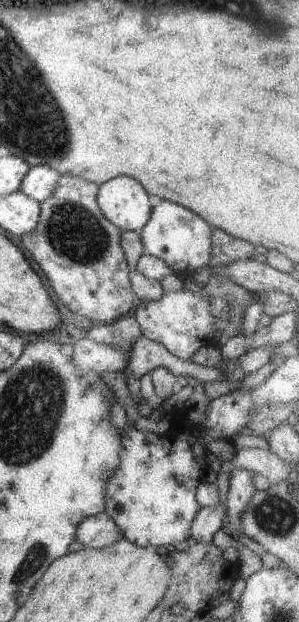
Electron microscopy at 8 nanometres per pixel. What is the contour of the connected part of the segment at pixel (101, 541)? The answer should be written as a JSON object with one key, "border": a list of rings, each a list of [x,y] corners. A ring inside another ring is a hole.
{"border":[[[105,511],[81,520],[74,536],[77,542],[90,549],[100,549],[123,538],[118,526]]]}

